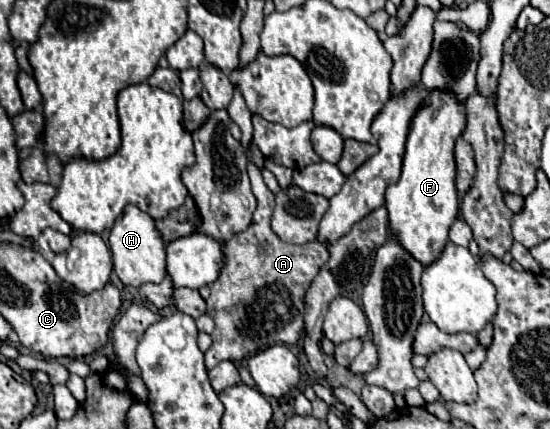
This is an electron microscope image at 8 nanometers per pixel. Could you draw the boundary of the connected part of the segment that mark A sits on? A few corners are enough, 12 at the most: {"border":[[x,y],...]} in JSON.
{"border":[[275,196],[257,198],[223,246],[207,314],[205,368],[303,334],[303,296],[329,260],[317,240],[271,230]]}

